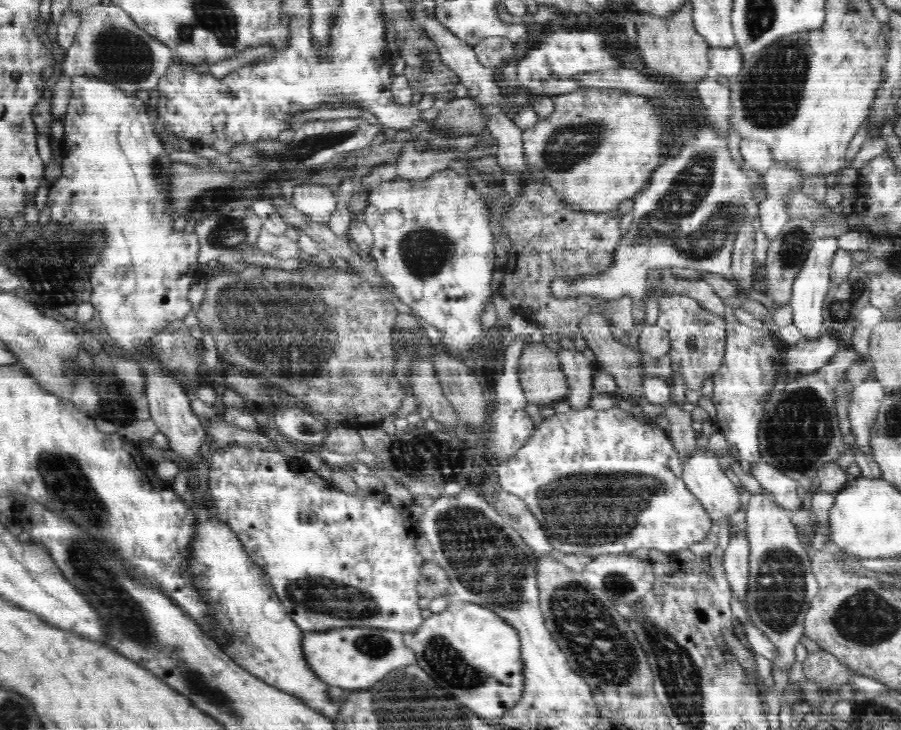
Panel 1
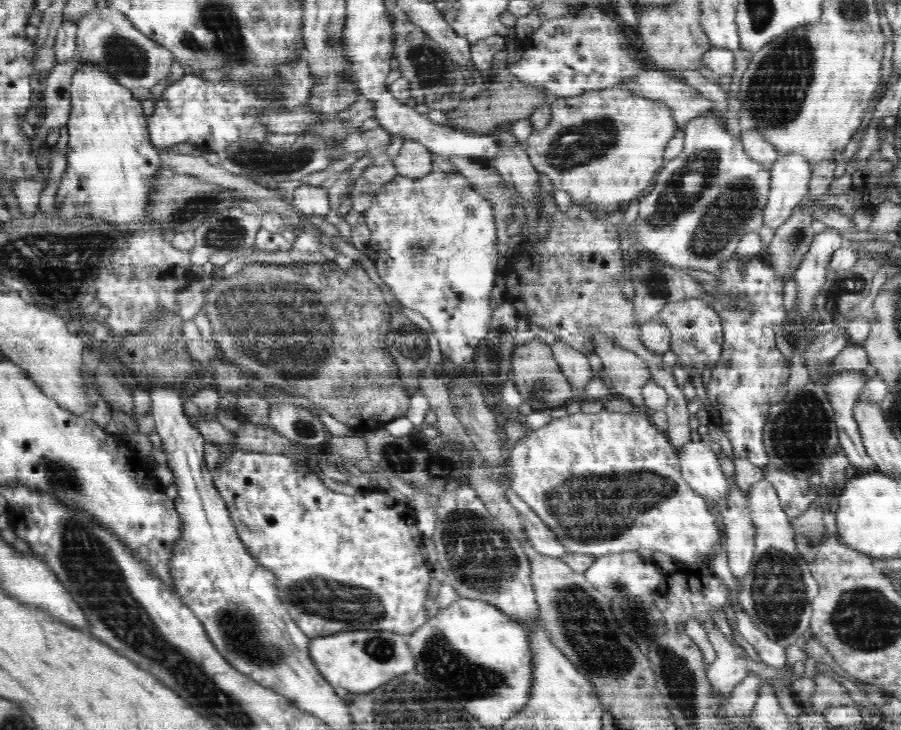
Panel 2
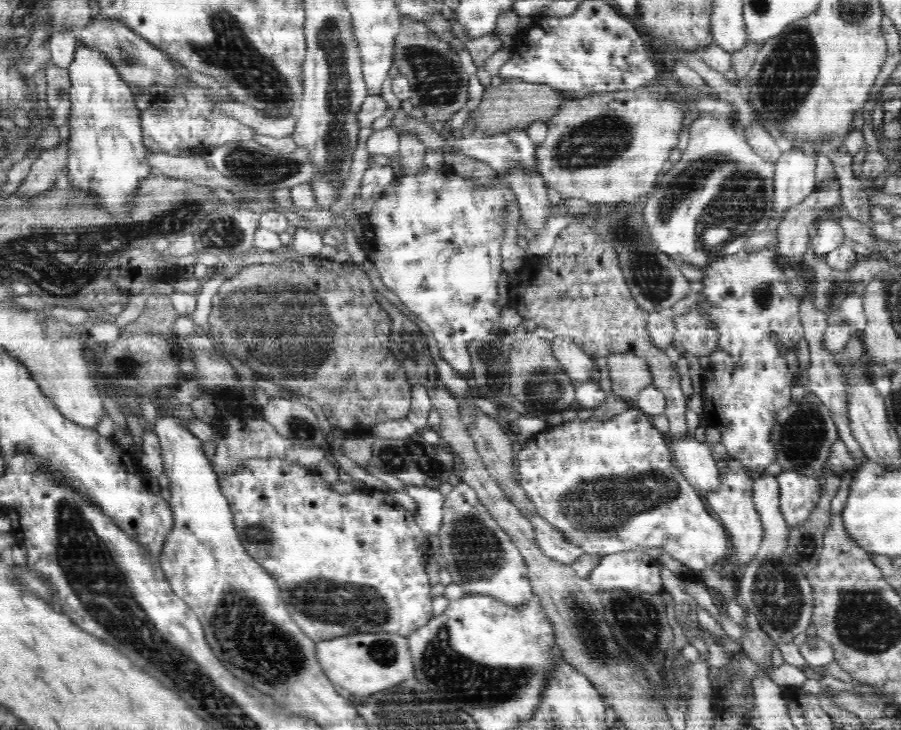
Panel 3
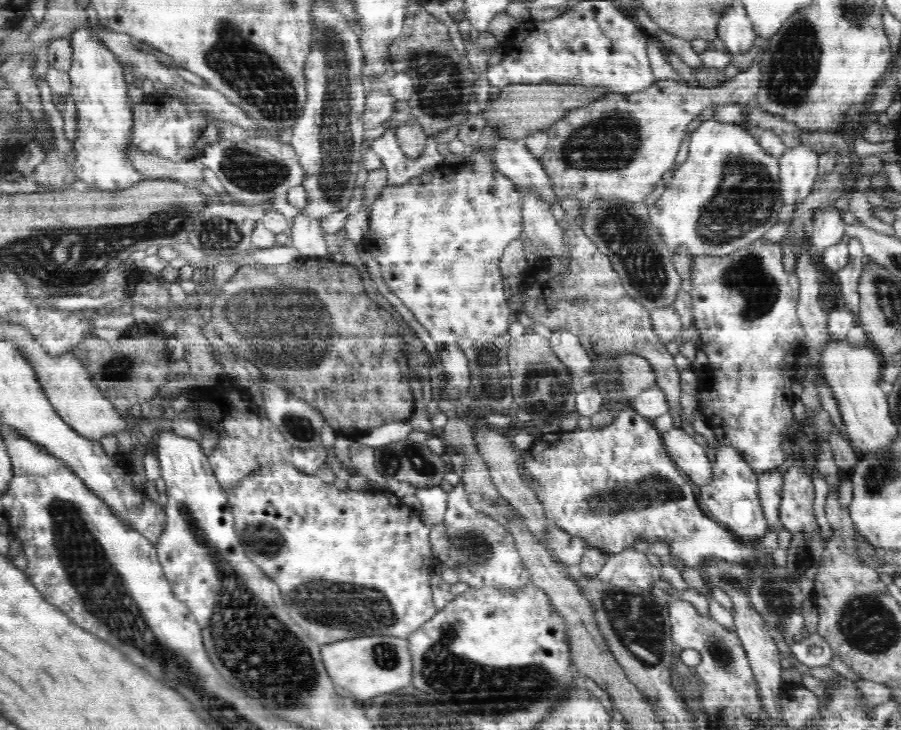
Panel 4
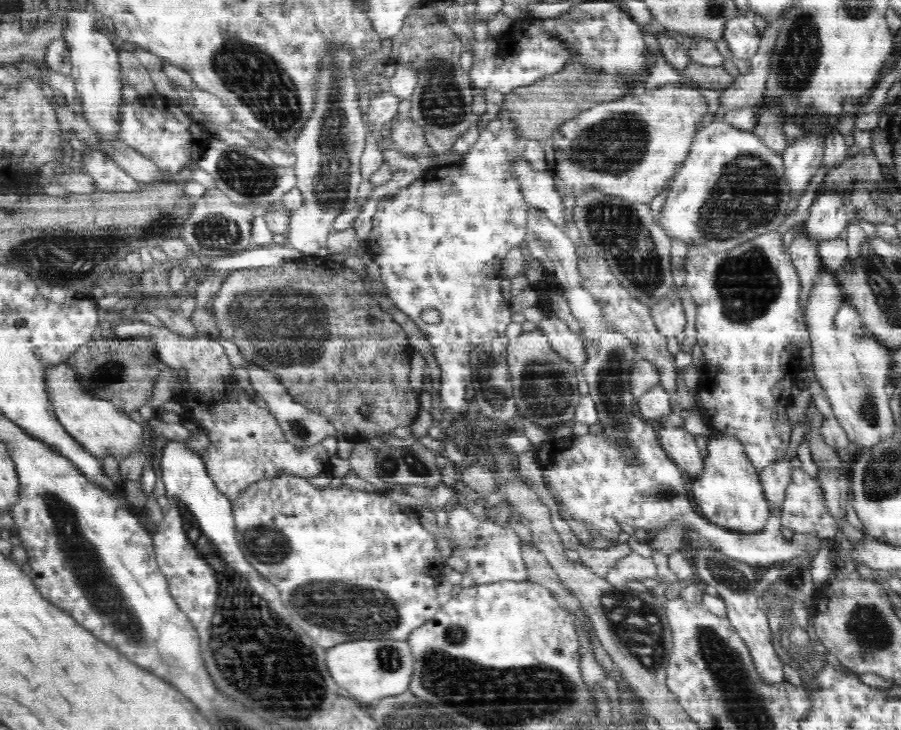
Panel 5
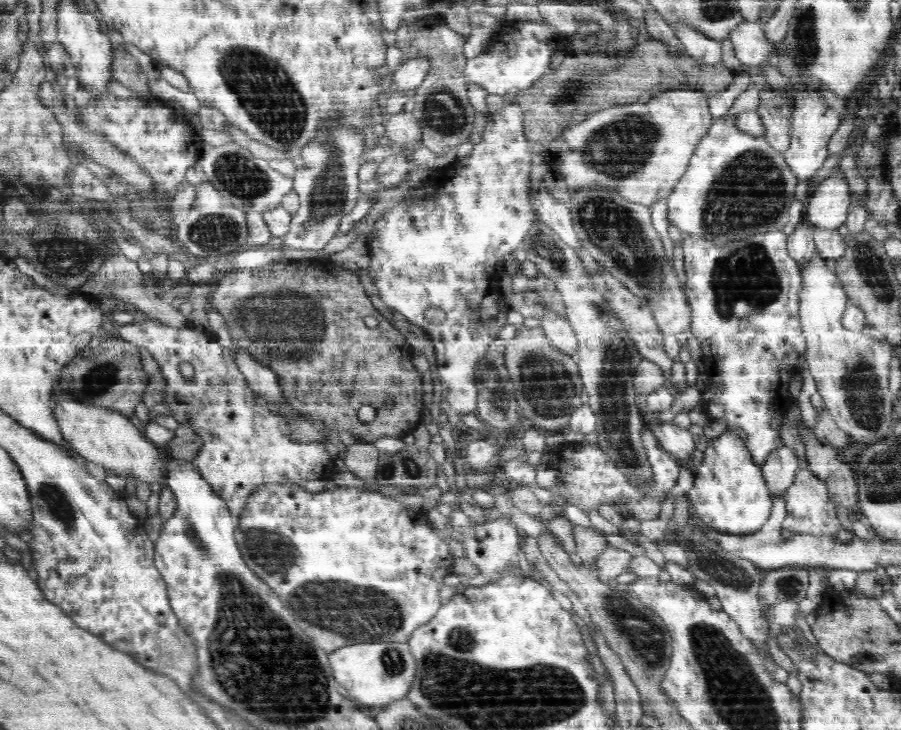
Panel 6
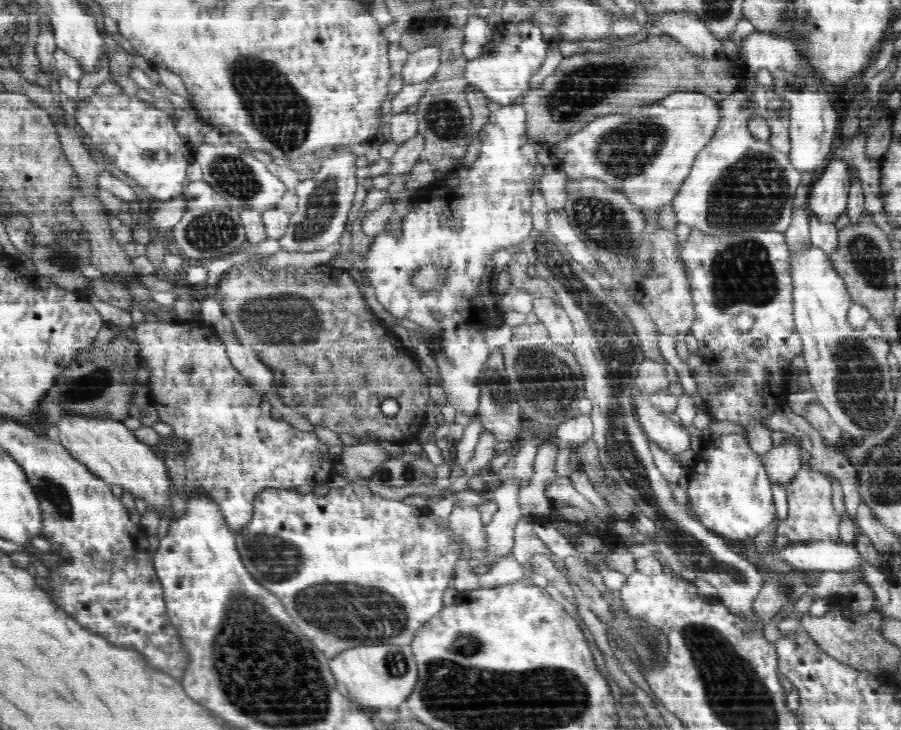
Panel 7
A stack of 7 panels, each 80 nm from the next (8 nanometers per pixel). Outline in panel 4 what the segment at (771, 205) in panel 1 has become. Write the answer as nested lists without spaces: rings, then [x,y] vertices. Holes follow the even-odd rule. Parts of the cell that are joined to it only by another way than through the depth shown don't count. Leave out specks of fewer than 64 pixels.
[[[808,146],[787,148],[780,161],[780,200],[786,204],[800,204],[815,185],[819,155]]]

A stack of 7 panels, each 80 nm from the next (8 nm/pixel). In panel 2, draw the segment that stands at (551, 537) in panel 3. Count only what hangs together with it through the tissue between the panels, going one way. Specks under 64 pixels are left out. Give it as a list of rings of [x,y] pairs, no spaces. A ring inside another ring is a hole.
[[[506,488],[505,496],[511,503],[511,506],[519,513],[520,519],[523,521],[524,533],[526,533],[529,544],[543,556],[562,559],[569,553],[564,550],[564,546],[557,541],[548,525],[544,524],[539,517],[531,510],[528,504],[522,501],[520,496],[513,493],[512,490]]]

